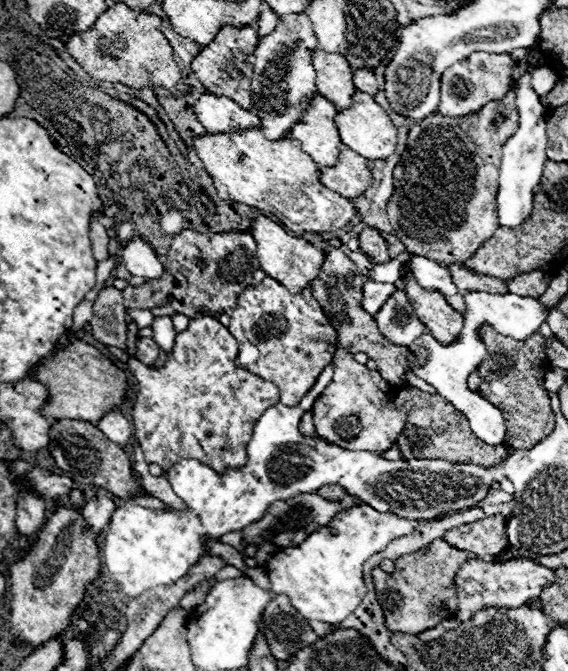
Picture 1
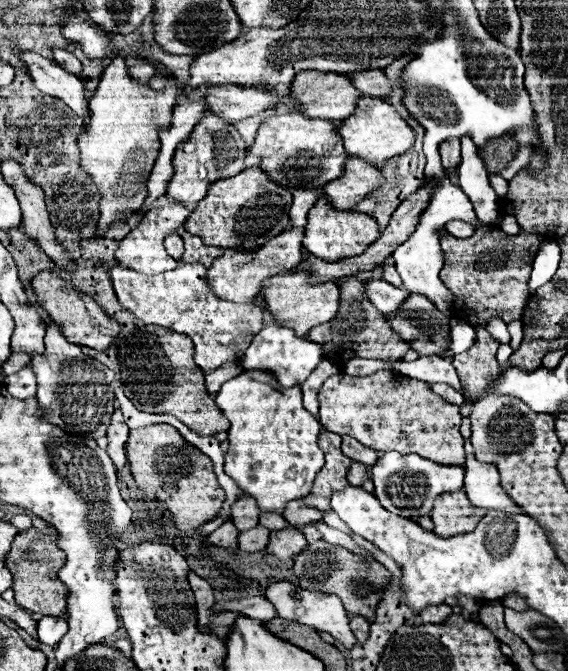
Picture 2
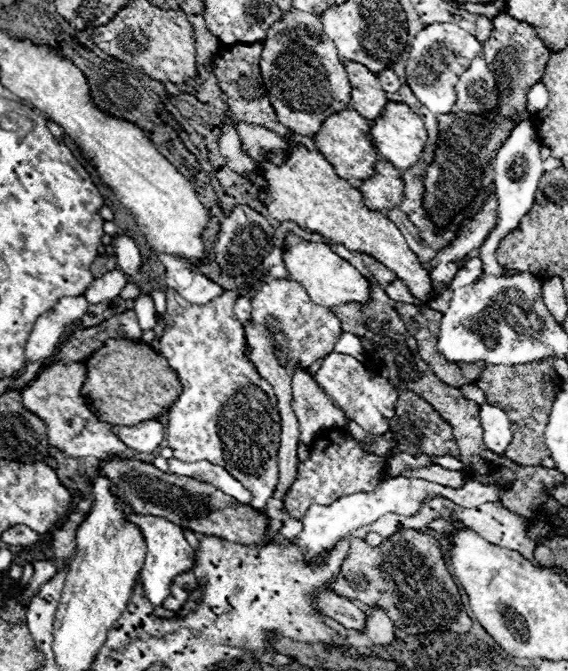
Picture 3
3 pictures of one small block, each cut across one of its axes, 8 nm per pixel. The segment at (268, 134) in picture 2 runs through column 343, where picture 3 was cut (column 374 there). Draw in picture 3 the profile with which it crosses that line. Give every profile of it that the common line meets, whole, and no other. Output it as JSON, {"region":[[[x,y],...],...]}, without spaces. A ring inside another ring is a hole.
{"region":[[[346,110],[346,112],[338,112],[338,116],[330,116],[330,120],[326,120],[326,124],[322,124],[322,132],[318,132],[318,136],[314,138],[318,150],[322,152],[322,156],[334,166],[336,174],[344,180],[366,180],[370,176],[374,176],[374,168],[376,162],[380,160],[380,154],[372,142],[370,136],[370,122],[360,116],[356,110]]]}

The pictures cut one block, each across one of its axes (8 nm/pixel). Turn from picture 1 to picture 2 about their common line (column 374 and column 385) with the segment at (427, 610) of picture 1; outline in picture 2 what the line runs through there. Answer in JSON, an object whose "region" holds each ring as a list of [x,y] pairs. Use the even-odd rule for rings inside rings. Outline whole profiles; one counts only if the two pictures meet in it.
{"region":[[[324,540],[308,544],[294,558],[294,574],[300,588],[318,590],[322,594],[336,594],[350,616],[364,616],[370,622],[376,618],[378,602],[382,600],[384,588],[390,584],[390,572],[382,564],[376,560],[366,560],[342,546],[328,544]]]}

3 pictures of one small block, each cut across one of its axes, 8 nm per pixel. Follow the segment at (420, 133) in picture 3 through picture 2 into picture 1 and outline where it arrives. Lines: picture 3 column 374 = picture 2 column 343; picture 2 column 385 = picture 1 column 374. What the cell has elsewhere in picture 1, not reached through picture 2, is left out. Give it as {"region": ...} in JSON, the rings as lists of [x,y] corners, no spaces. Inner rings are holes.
{"region":[[[356,92],[352,100],[352,108],[338,112],[336,126],[340,128],[342,144],[346,144],[350,150],[358,152],[366,160],[386,160],[396,150],[396,142],[398,142],[396,126],[388,118],[386,110],[380,104],[376,104],[370,94]]]}

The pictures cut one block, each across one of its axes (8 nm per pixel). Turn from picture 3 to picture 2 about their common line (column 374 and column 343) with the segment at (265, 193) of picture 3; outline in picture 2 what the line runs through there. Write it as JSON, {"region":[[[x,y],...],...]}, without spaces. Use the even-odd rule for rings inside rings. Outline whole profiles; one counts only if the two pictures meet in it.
{"region":[[[318,198],[308,212],[308,224],[306,224],[302,244],[304,244],[304,250],[308,250],[310,254],[326,262],[338,262],[342,258],[350,258],[366,252],[368,246],[374,244],[374,240],[378,240],[378,236],[380,236],[380,230],[372,216],[362,212],[340,212],[328,206],[324,198]]]}

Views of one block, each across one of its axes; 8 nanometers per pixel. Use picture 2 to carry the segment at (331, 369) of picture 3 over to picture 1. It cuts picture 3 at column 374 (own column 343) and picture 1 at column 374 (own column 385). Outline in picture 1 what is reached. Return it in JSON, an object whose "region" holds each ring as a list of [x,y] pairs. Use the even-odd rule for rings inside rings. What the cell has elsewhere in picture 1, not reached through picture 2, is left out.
{"region":[[[344,348],[336,350],[332,364],[334,378],[312,406],[318,436],[346,450],[384,452],[392,448],[406,424],[406,414],[394,404],[398,388],[390,386],[378,370],[368,370],[364,364],[358,364]]]}

